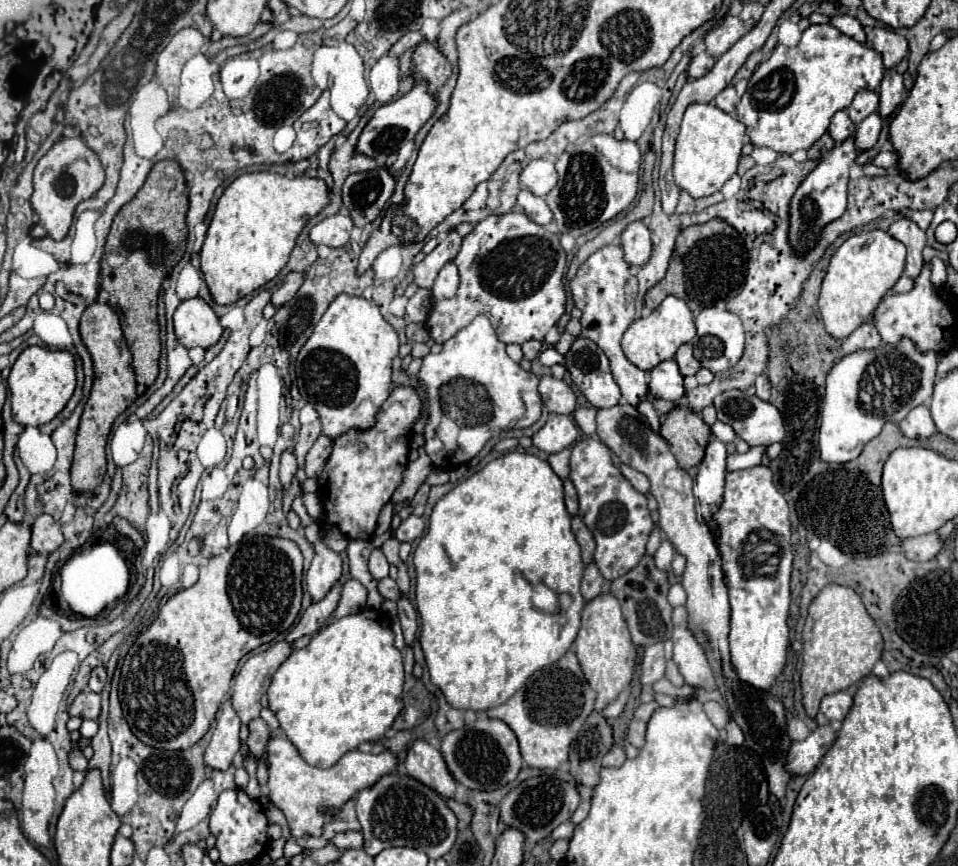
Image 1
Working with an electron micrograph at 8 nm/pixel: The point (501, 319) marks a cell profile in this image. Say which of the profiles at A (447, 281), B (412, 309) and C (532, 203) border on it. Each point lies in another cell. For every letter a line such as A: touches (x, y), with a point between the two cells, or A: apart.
A: touches (458, 285)
B: touches (430, 310)
C: touches (531, 218)

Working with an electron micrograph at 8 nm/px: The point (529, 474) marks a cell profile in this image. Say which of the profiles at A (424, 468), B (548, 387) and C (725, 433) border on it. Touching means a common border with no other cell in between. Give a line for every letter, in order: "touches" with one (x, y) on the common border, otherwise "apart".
A: apart
B: apart
C: apart

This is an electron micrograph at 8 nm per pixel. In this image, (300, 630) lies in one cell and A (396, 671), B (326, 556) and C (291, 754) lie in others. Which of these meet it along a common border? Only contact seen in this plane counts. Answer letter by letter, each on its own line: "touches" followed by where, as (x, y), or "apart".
A: touches (322, 627)
B: touches (327, 593)
C: apart

